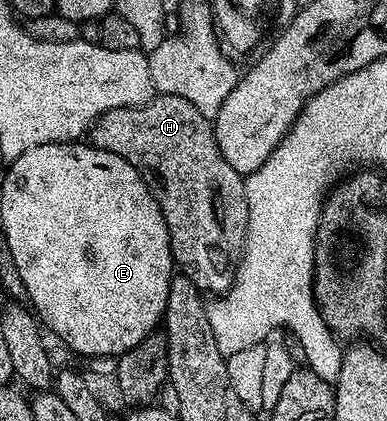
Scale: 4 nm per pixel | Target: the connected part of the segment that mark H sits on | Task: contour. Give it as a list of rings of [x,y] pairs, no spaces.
[[[159,94],[143,106],[113,108],[105,112],[91,125],[89,142],[105,152],[113,152],[113,156],[121,156],[121,160],[133,164],[135,173],[143,177],[143,184],[149,188],[154,205],[159,207],[160,219],[169,228],[171,255],[175,257],[175,265],[182,277],[188,278],[204,295],[226,294],[243,257],[249,204],[244,175],[234,171],[229,160],[221,156],[212,119],[197,112],[197,108],[181,96]]]

